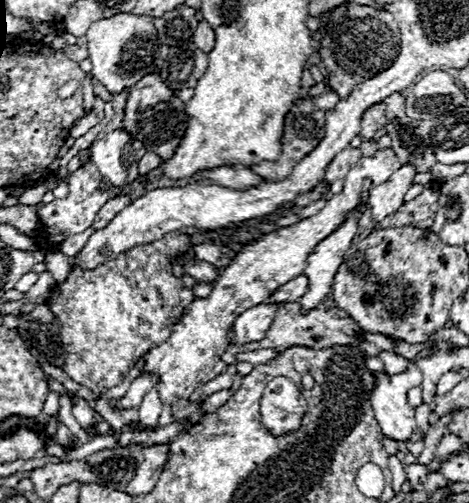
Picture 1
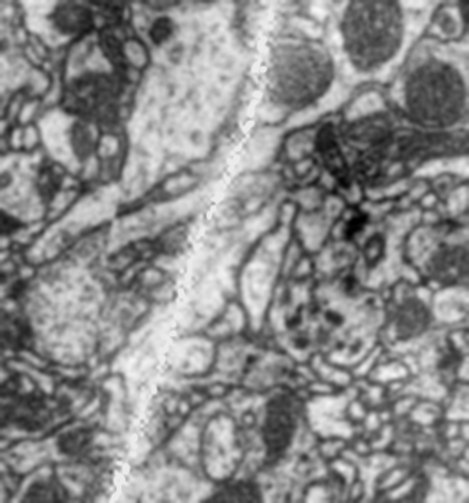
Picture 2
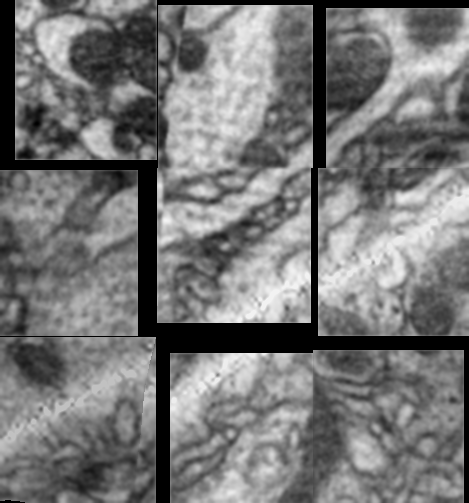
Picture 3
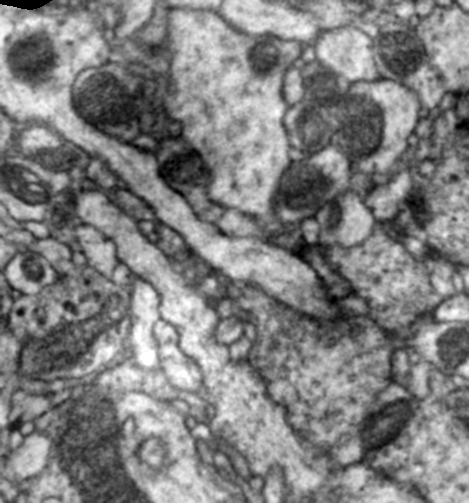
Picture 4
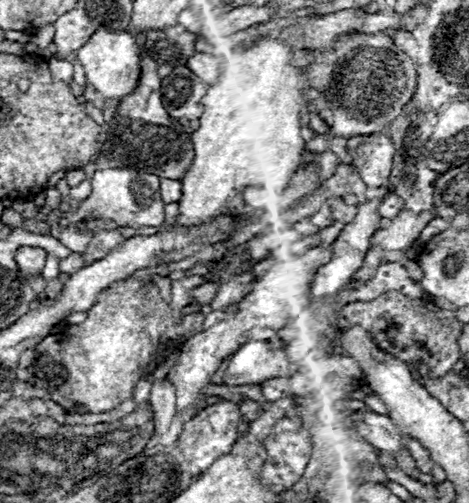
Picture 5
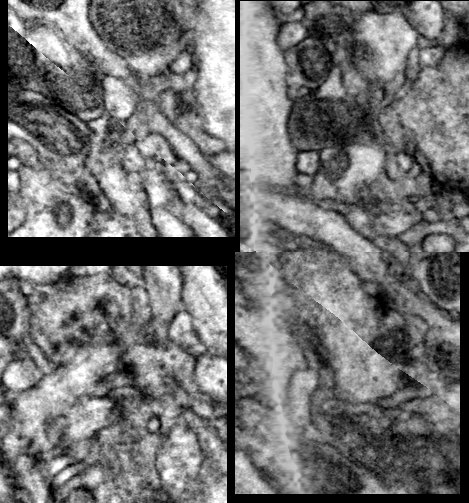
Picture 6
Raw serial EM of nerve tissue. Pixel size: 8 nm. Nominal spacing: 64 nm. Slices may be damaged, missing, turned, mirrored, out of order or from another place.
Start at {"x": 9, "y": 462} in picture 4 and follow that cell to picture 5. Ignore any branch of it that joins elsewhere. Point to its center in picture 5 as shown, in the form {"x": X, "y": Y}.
{"x": 377, "y": 431}

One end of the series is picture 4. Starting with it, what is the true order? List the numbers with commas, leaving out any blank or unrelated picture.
4, 3, 1, 2, 6, 5

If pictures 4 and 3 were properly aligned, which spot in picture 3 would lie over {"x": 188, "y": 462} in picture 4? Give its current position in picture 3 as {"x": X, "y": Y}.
{"x": 230, "y": 475}

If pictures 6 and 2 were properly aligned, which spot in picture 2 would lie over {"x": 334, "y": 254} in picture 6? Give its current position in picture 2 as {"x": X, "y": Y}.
{"x": 64, "y": 248}

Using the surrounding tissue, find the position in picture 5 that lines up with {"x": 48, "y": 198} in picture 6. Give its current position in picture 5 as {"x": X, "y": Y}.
{"x": 467, "y": 254}

